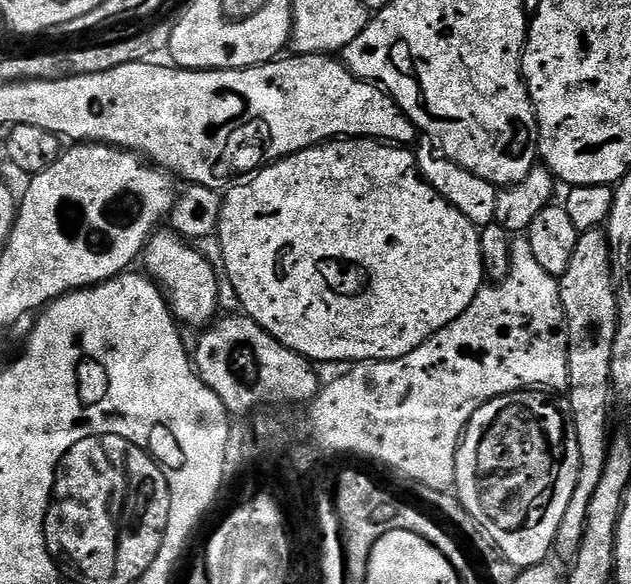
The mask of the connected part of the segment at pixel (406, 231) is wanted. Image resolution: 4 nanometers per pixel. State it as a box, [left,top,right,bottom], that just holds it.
[217,137,485,365]

